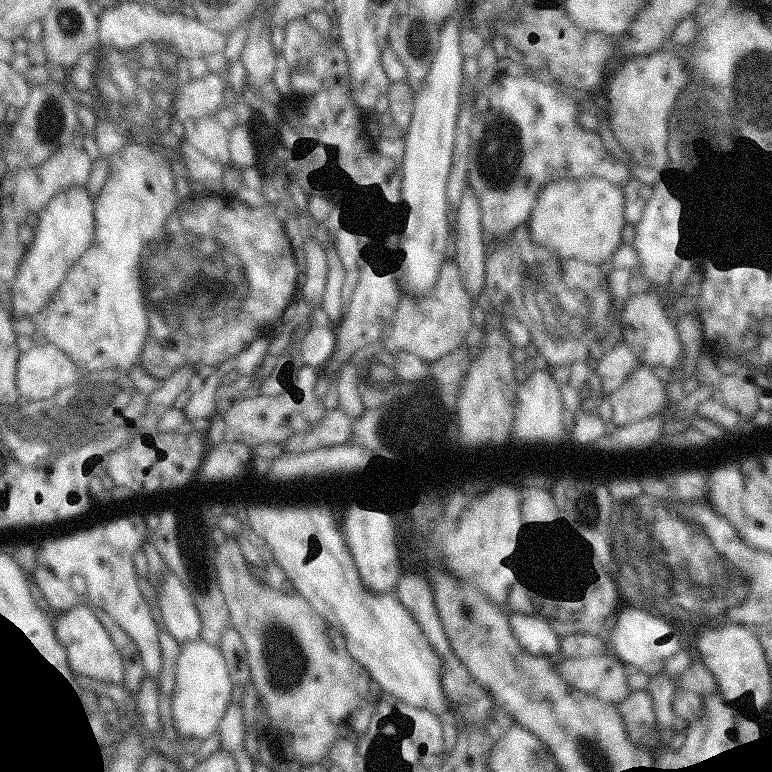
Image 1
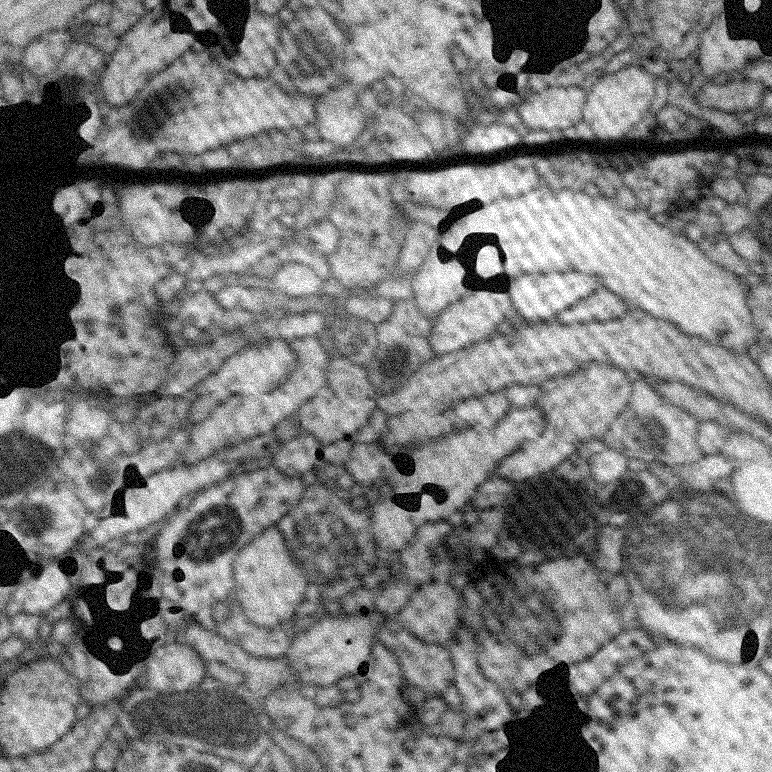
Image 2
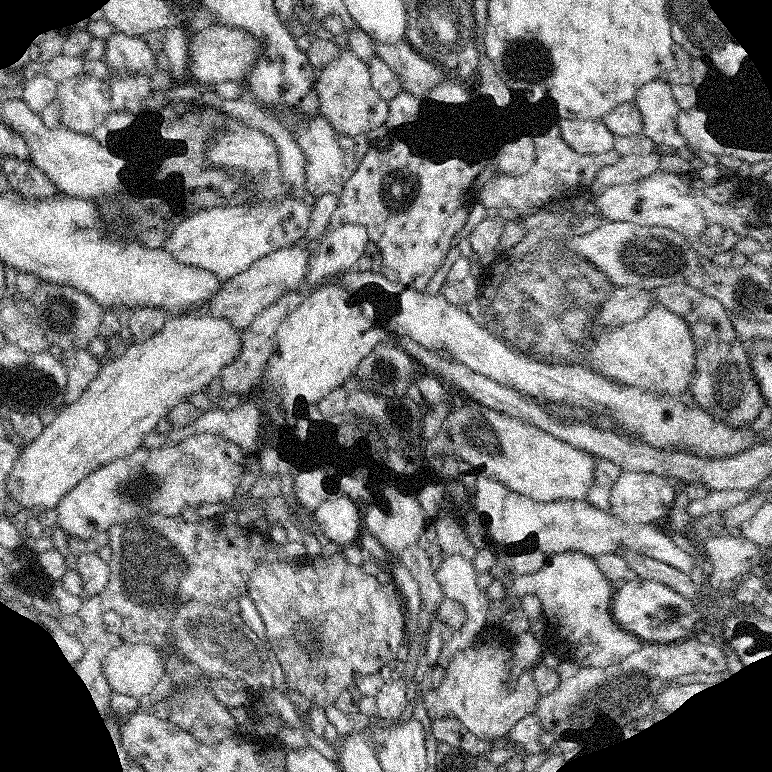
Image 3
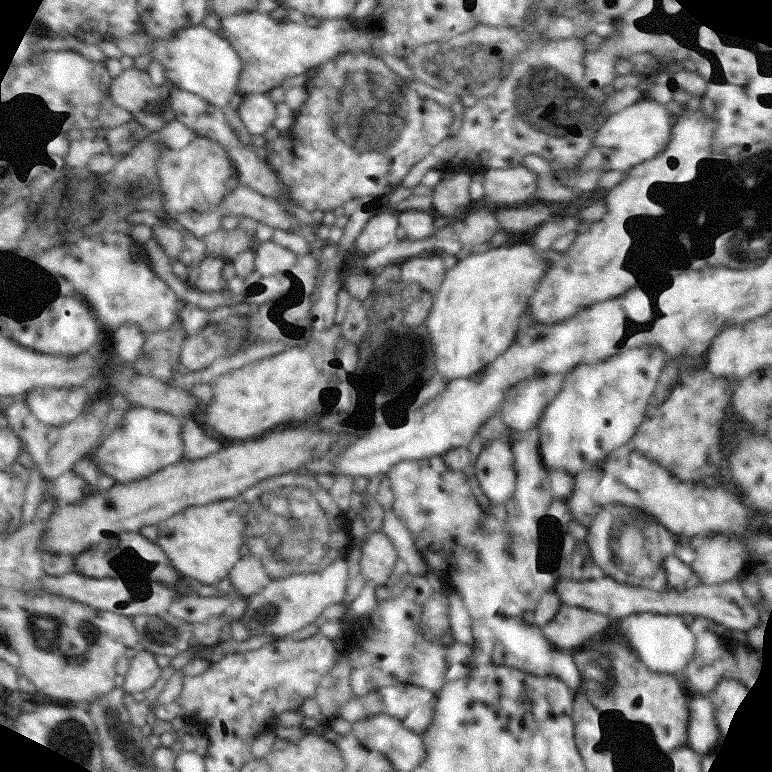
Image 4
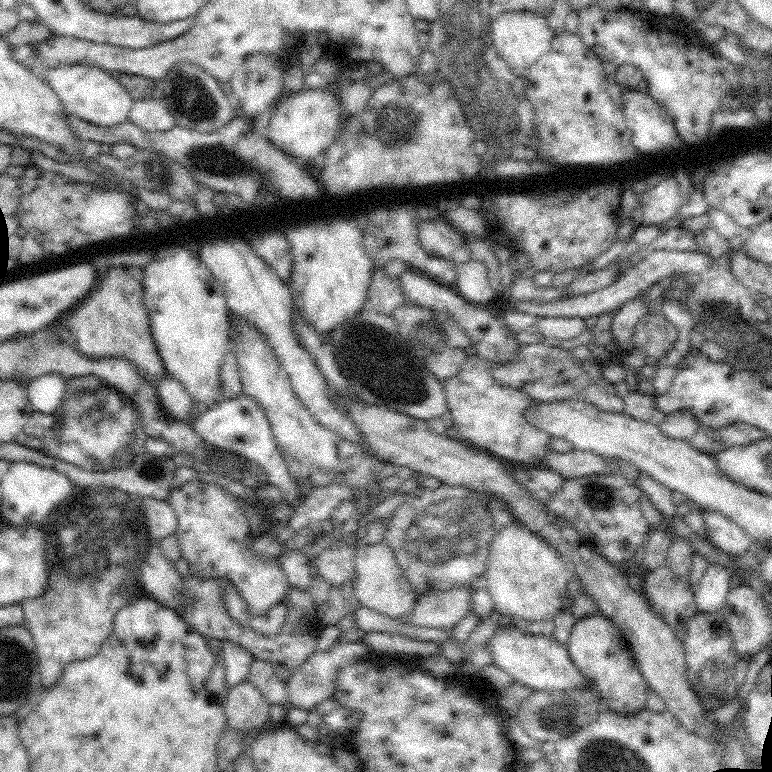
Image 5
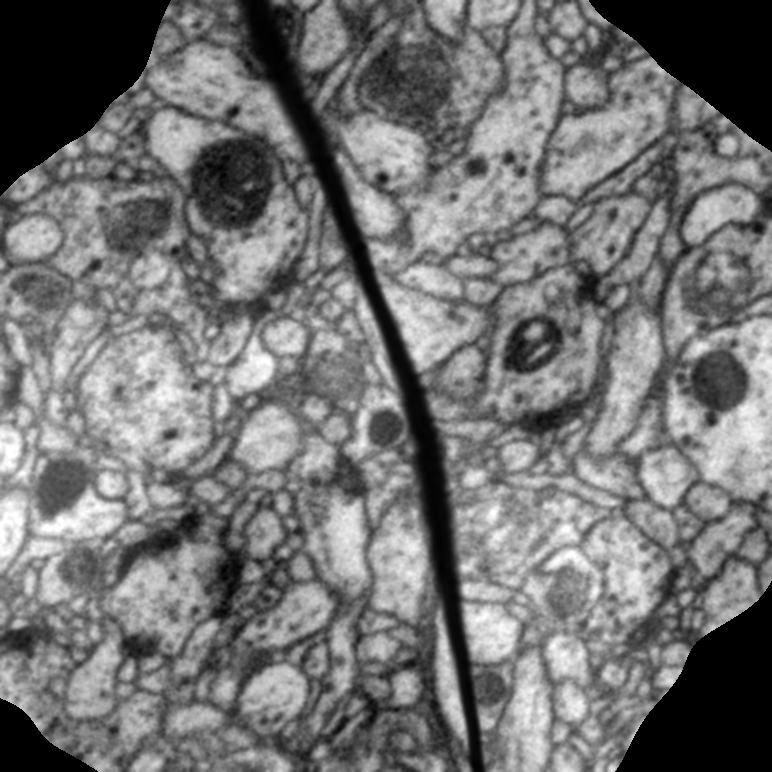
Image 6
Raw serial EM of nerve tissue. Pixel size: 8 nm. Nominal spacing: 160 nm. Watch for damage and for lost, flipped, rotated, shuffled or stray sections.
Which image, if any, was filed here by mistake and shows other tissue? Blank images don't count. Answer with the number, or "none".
none

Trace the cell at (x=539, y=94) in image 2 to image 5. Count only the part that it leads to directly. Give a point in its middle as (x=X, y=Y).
(x=151, y=115)

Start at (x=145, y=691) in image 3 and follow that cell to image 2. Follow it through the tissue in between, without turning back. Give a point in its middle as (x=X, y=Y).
(x=248, y=43)

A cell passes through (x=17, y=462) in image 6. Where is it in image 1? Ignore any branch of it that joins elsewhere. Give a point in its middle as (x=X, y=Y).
(x=68, y=227)

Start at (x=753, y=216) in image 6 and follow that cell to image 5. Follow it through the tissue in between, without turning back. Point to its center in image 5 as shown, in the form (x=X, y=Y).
(x=27, y=493)

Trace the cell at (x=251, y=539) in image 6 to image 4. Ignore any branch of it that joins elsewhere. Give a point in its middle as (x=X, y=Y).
(x=269, y=258)

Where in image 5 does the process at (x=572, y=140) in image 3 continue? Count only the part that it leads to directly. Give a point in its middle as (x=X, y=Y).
(x=237, y=662)

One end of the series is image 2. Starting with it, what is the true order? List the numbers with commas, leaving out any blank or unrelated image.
2, 1, 5, 4, 3, 6

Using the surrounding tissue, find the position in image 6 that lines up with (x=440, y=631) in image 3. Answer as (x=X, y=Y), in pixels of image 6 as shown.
(x=201, y=519)

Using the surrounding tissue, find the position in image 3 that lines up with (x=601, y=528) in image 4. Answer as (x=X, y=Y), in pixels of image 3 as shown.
(x=361, y=130)

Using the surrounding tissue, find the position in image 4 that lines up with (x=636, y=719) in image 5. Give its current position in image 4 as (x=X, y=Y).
(x=58, y=584)

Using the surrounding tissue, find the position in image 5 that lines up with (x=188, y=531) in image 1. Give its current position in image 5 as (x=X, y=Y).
(x=228, y=161)

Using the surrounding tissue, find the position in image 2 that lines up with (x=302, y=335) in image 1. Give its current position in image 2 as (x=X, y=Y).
(x=278, y=256)

